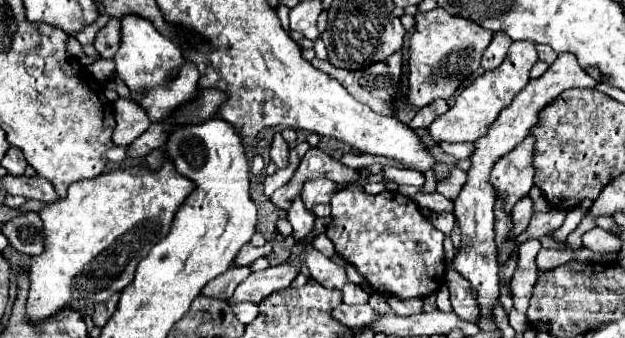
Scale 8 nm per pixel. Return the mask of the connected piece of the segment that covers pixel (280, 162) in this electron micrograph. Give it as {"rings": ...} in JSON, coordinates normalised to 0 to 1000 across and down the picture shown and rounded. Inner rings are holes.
{"rings":[[[446,391],[440,396],[437,426],[434,426],[434,473],[440,479],[440,491],[446,503],[453,503],[453,497],[462,491],[462,438],[459,438],[459,420],[453,420],[453,408],[450,408]]]}

